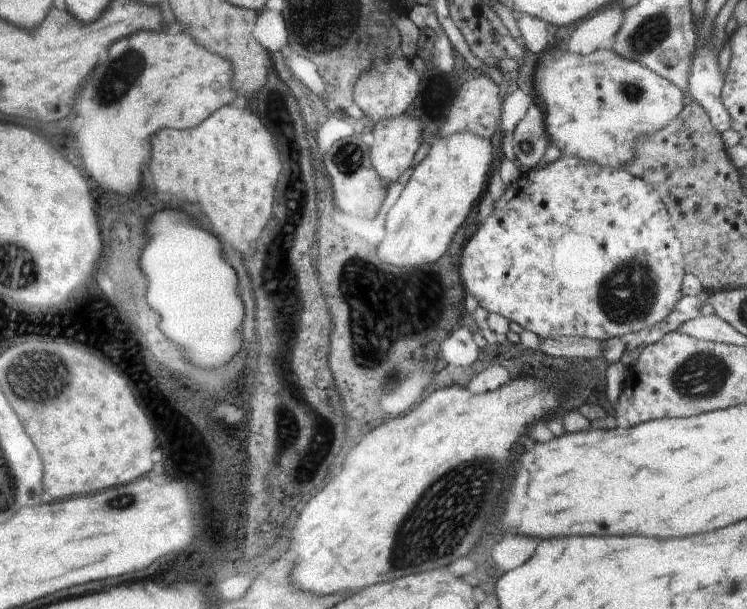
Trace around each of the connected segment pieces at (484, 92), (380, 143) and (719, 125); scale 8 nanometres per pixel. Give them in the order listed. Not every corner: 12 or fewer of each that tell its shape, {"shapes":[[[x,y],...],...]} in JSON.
{"shapes":[[[475,72],[459,88],[439,129],[490,138],[501,123],[502,92]],[[413,111],[376,121],[372,166],[390,186],[423,143]],[[705,39],[697,44],[689,92],[722,134],[731,116],[721,101],[726,74]]]}

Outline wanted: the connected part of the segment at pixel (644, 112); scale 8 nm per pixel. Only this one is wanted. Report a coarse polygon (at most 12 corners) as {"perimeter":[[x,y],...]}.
{"perimeter":[[612,49],[528,72],[561,156],[624,169],[684,93]]}

